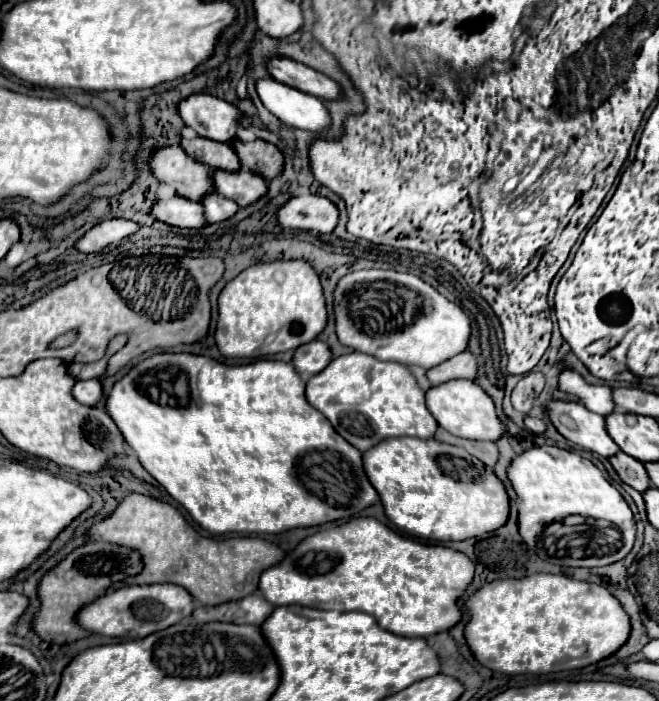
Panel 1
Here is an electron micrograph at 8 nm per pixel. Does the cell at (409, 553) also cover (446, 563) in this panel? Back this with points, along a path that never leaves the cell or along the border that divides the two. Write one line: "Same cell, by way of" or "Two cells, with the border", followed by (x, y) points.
Same cell, by way of (443, 557)

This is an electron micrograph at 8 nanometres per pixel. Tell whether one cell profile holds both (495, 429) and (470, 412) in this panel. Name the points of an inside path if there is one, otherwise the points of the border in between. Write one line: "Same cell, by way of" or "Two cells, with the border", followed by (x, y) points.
Same cell, by way of (483, 419)

